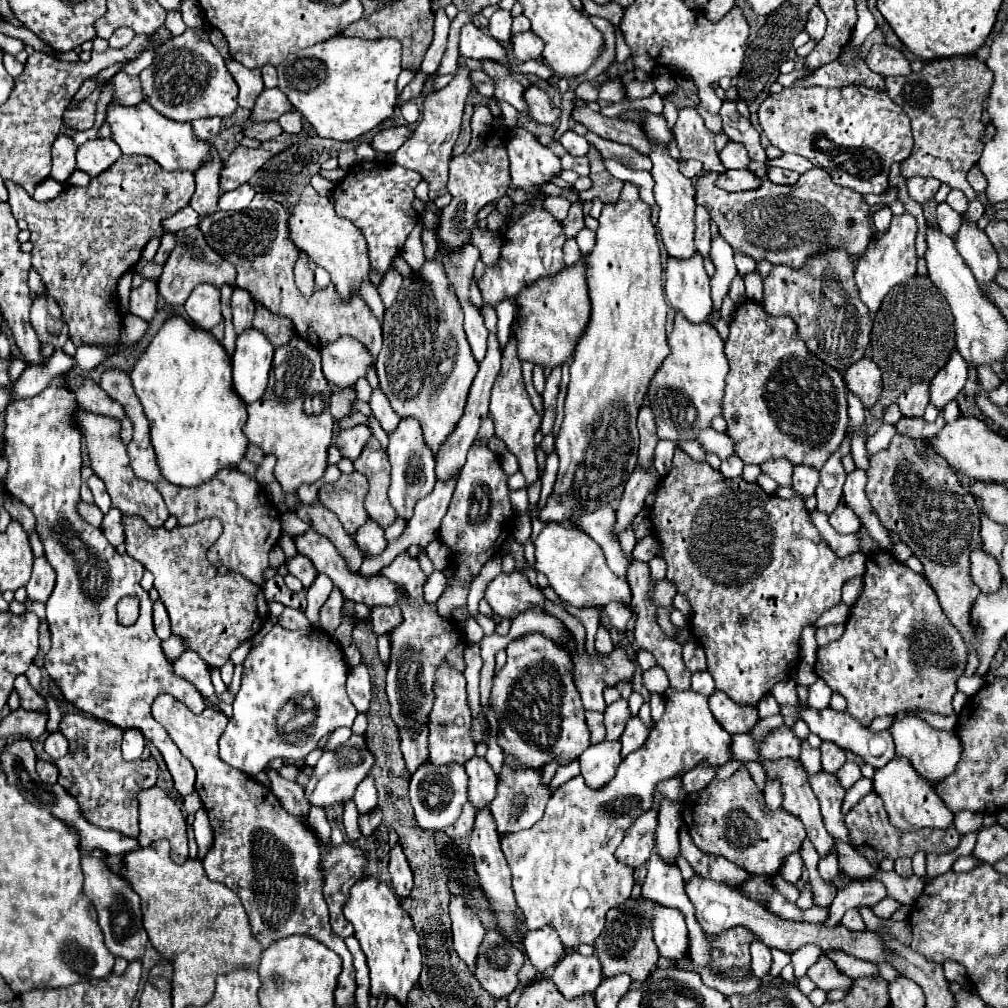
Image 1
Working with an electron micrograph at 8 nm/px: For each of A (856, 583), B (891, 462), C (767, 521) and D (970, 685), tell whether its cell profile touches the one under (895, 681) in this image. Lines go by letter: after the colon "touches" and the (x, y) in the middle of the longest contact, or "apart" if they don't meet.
A: touches (860, 593)
B: touches (944, 612)
C: touches (865, 565)
D: touches (957, 680)

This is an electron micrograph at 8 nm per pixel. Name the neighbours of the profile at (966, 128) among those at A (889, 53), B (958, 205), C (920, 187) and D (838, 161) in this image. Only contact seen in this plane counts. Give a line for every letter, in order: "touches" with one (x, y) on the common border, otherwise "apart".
A: touches (898, 75)
B: touches (962, 194)
C: touches (926, 177)
D: touches (909, 122)

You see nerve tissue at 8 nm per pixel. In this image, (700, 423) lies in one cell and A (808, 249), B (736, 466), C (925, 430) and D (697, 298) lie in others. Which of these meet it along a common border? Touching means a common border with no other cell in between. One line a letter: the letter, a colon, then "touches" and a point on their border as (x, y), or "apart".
A: apart
B: apart
C: apart
D: touches (689, 320)

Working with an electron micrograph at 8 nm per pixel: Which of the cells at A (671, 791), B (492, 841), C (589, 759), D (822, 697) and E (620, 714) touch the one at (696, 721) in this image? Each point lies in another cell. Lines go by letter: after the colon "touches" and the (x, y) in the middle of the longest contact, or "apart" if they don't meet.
A: touches (659, 782)
B: touches (509, 869)
C: touches (605, 784)
D: apart
E: apart

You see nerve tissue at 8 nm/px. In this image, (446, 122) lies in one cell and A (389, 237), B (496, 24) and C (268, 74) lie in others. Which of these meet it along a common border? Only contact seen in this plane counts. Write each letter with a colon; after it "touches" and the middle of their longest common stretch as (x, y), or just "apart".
A: touches (408, 168)
B: apart
C: apart

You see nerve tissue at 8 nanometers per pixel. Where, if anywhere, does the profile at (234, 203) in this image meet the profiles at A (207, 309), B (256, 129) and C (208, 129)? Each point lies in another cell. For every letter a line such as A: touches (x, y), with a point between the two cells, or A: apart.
A: apart
B: apart
C: apart

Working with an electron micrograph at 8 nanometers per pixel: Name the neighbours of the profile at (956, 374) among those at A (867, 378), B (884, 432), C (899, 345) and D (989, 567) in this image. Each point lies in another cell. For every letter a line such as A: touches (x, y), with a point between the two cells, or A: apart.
A: apart
B: apart
C: touches (943, 366)
D: apart

